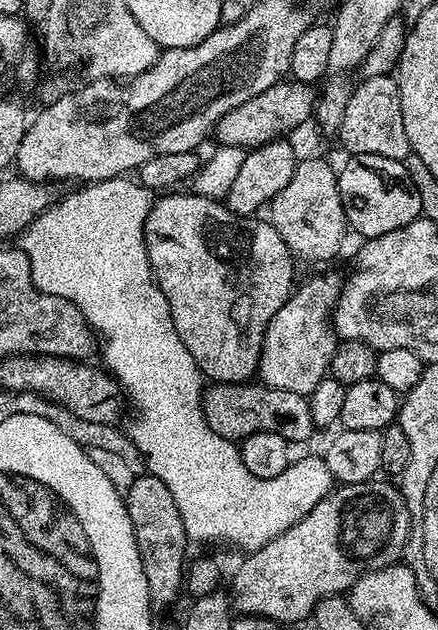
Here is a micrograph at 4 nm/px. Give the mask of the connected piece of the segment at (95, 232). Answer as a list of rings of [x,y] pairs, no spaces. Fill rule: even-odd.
[[[124,175],[111,177],[105,181],[93,181],[77,189],[80,189],[77,193],[72,193],[69,197],[62,198],[61,201],[59,198],[45,213],[38,215],[38,219],[34,219],[34,223],[26,226],[23,233],[19,234],[18,248],[24,252],[26,259],[30,259],[30,275],[34,279],[36,287],[46,295],[58,295],[62,299],[74,303],[78,307],[78,311],[82,311],[88,324],[102,338],[102,349],[104,345],[103,368],[107,369],[115,377],[116,382],[120,384],[131,408],[132,405],[136,408],[136,422],[129,428],[127,427],[126,433],[132,438],[138,451],[144,457],[147,472],[162,479],[162,483],[166,483],[166,488],[170,490],[170,495],[174,495],[174,503],[178,503],[178,515],[182,515],[184,530],[188,533],[189,538],[193,542],[221,541],[224,545],[233,545],[234,548],[241,549],[241,554],[244,555],[257,553],[262,547],[266,547],[266,543],[274,540],[279,533],[286,532],[294,523],[298,523],[303,517],[310,515],[310,511],[314,511],[314,507],[318,507],[322,498],[327,493],[332,492],[334,482],[324,458],[316,455],[316,457],[304,457],[301,461],[293,460],[286,467],[286,471],[282,471],[282,475],[274,475],[274,479],[258,479],[258,475],[250,475],[246,463],[242,463],[239,448],[222,435],[215,433],[210,427],[210,423],[204,418],[202,394],[206,388],[205,378],[194,363],[194,355],[190,355],[190,351],[186,351],[186,343],[182,343],[182,339],[178,339],[178,331],[174,327],[174,319],[170,315],[170,303],[166,303],[166,295],[162,295],[160,285],[157,283],[156,276],[152,273],[152,268],[148,262],[148,252],[144,242],[144,224],[148,218],[148,212],[152,209],[153,194],[148,188],[140,184],[139,180],[129,179]]]

